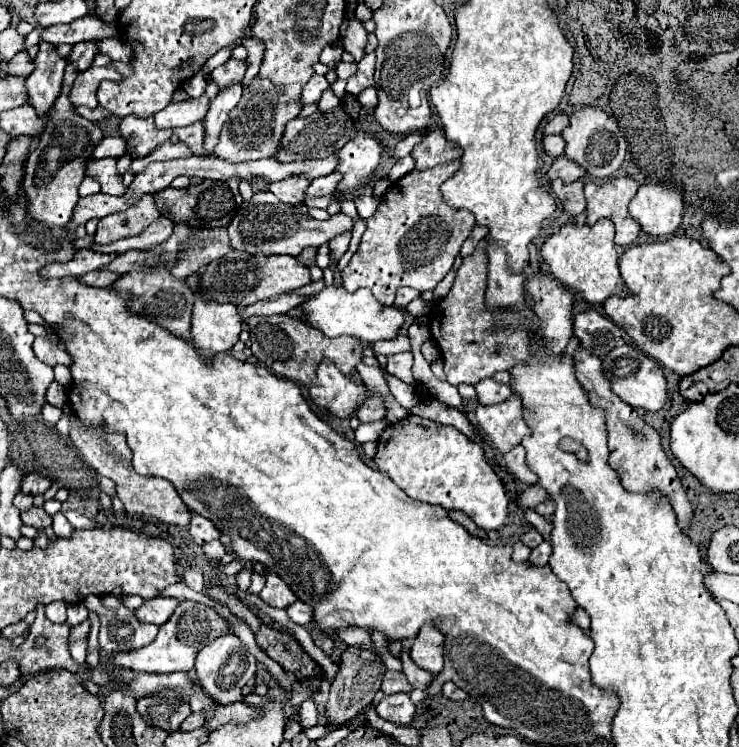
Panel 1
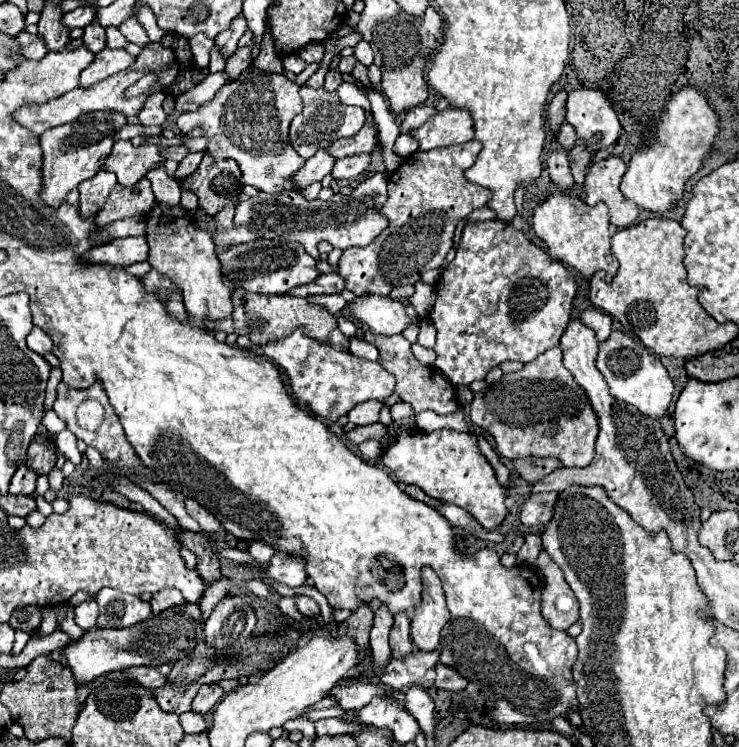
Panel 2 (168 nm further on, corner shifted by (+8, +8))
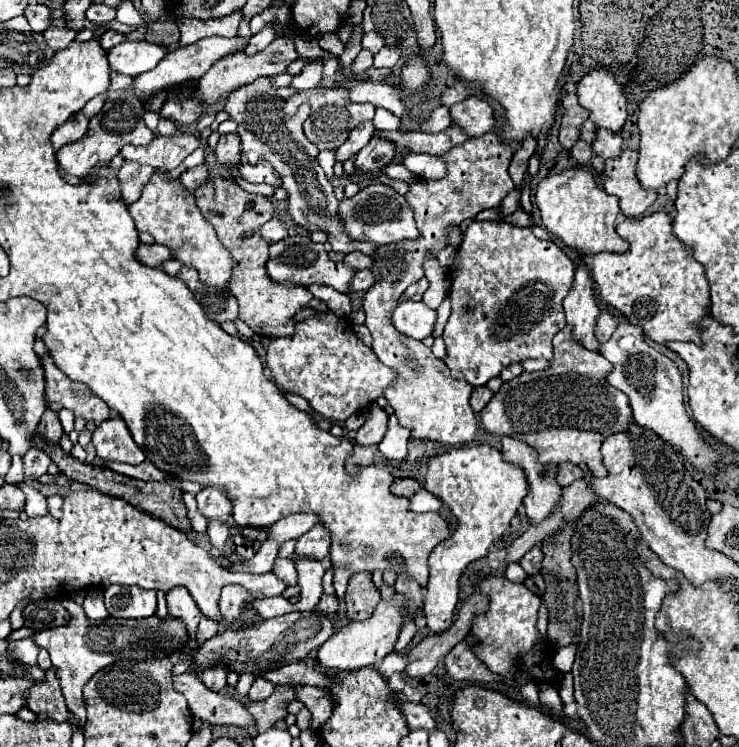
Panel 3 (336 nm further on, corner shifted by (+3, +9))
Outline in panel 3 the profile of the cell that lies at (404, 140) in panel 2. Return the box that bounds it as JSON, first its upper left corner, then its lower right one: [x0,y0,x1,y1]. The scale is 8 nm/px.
[420,108,450,134]

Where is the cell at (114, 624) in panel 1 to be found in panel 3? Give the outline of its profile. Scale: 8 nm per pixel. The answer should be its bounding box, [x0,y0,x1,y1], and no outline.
[104,586,156,618]

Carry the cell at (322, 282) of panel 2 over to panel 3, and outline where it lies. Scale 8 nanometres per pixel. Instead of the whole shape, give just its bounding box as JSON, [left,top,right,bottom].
[350,270,374,292]

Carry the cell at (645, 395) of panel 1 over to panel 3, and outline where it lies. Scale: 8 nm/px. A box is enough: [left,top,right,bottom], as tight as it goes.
[600,322,720,474]

